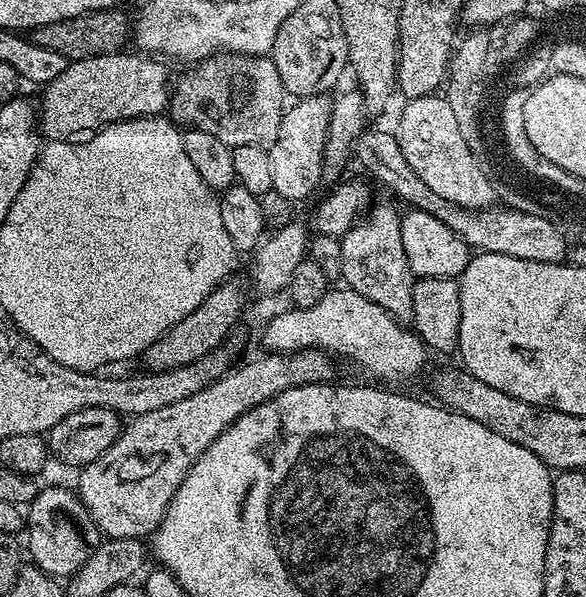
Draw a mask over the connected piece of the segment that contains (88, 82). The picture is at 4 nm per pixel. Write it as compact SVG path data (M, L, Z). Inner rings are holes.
M146 53L127 54L70 61L65 73L53 77L42 88L43 96L37 99L37 124L44 140L71 141L110 123L163 115L168 110L167 63Z

